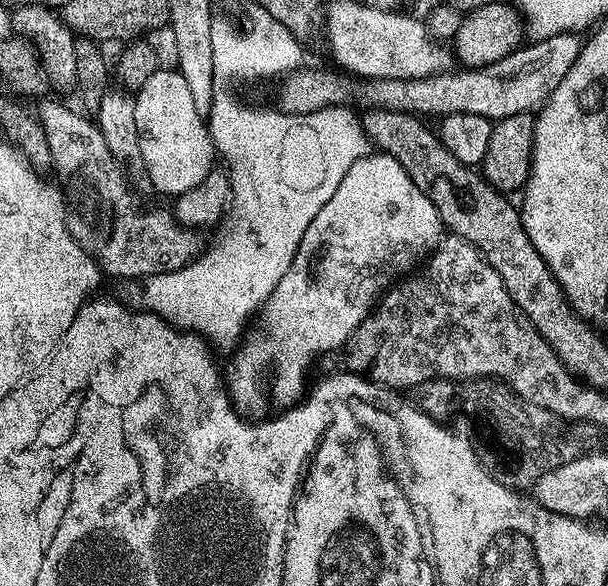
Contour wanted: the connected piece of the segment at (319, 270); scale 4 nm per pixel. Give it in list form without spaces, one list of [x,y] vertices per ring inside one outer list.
[[[371,152],[348,168],[340,188],[332,192],[332,200],[308,224],[288,272],[260,307],[262,330],[233,351],[228,393],[235,407],[258,410],[271,398],[278,408],[289,408],[307,393],[306,369],[313,364],[314,354],[326,354],[337,346],[339,349],[370,315],[366,302],[370,302],[370,290],[378,290],[374,278],[382,278],[378,274],[382,262],[402,246],[402,230],[406,230],[406,173],[392,155]]]

